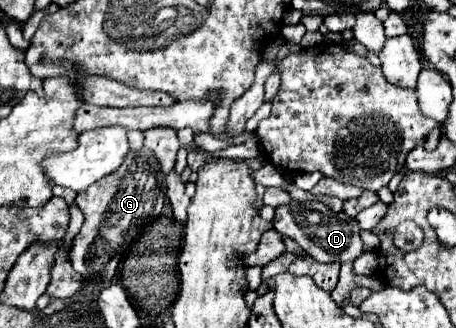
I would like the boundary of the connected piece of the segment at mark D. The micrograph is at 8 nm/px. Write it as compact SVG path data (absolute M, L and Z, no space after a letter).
M293 200L289 206L279 206L275 210L273 226L277 232L291 236L317 262L345 264L345 262L355 262L359 256L365 254L365 244L359 236L357 220L345 216L343 212L329 212L329 214L321 216L321 220L317 224L313 224L309 220L309 204L305 204L305 202L299 204Z

